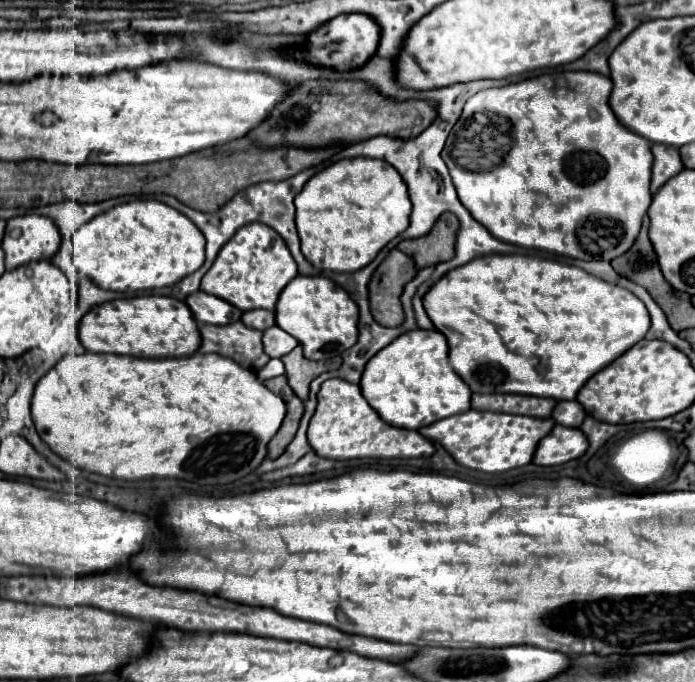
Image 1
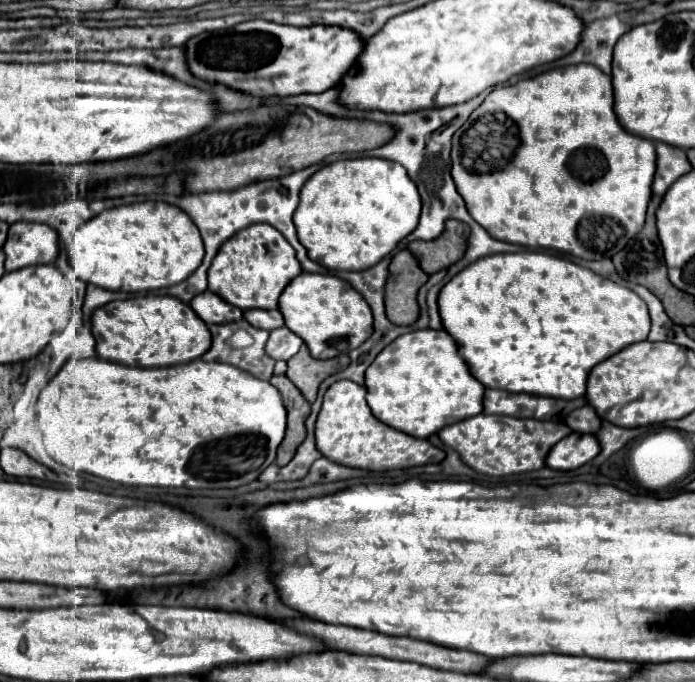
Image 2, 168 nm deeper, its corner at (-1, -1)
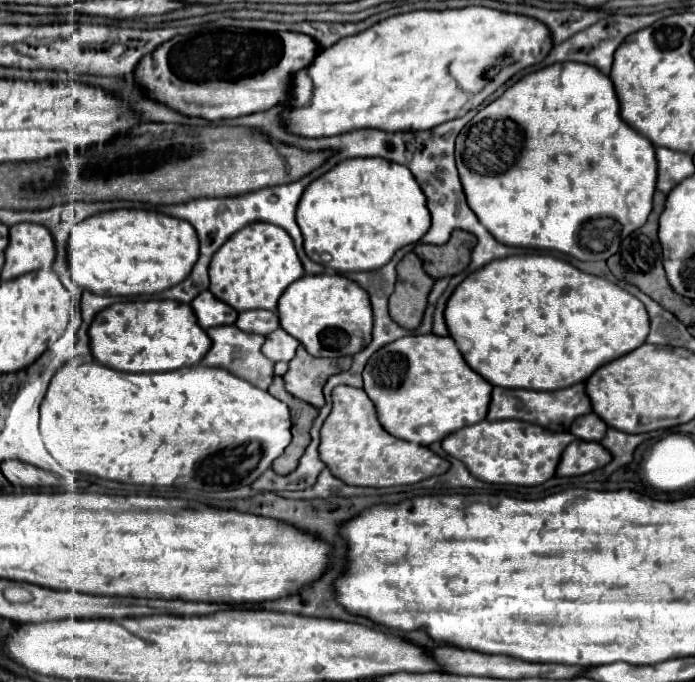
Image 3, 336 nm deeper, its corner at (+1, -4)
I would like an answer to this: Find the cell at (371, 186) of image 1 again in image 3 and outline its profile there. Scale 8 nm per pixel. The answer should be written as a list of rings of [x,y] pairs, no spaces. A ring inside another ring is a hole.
[[[349,158],[305,188],[297,224],[309,258],[337,272],[361,272],[387,264],[399,248],[419,242],[431,220],[425,196],[407,166],[383,158]]]

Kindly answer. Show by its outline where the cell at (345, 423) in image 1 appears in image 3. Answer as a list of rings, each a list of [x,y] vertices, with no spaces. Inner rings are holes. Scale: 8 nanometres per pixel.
[[[337,386],[331,392],[333,408],[321,428],[319,456],[339,480],[353,486],[401,486],[447,472],[449,462],[427,446],[399,440],[383,430],[369,396],[353,386]]]

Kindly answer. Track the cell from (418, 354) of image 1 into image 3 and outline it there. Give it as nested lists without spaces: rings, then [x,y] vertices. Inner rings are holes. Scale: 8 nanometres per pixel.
[[[425,334],[405,336],[377,350],[363,370],[363,390],[389,434],[429,446],[463,426],[481,422],[493,386],[467,366],[453,338]]]

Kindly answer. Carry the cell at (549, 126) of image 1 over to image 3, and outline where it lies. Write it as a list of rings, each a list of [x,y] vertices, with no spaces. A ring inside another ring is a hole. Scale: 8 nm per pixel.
[[[579,62],[527,74],[479,110],[457,136],[455,160],[469,208],[497,242],[557,250],[585,262],[609,260],[615,254],[609,250],[645,224],[657,180],[655,146],[621,120],[611,78]]]

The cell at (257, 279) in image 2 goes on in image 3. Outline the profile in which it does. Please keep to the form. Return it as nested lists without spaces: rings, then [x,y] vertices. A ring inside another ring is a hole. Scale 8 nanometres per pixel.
[[[253,222],[233,234],[213,256],[209,264],[209,290],[237,312],[253,308],[275,310],[283,290],[303,274],[303,266],[287,232],[267,222]]]

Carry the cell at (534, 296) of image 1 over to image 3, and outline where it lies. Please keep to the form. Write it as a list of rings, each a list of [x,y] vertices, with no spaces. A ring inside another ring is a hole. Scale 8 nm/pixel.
[[[537,253],[493,260],[469,274],[449,296],[445,324],[465,362],[489,384],[545,392],[585,382],[603,364],[639,348],[649,332],[645,306],[633,294],[605,278],[581,272],[565,260]]]

